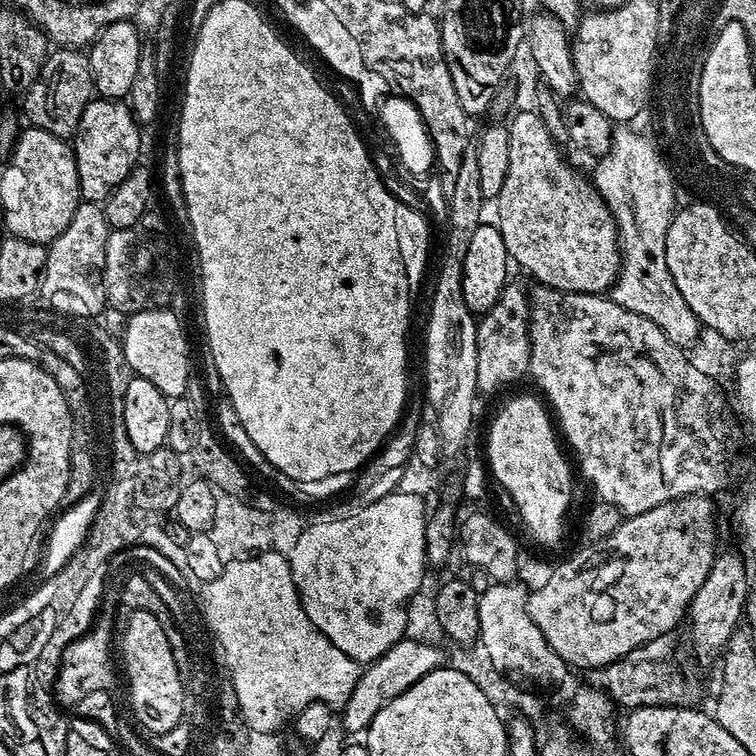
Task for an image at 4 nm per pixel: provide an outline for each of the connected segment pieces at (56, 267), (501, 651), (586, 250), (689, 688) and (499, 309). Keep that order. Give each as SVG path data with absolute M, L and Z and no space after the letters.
M81 202L78 210L74 210L74 218L70 218L70 226L66 226L66 230L62 230L62 234L58 234L58 238L54 238L52 243L47 245L48 257L38 289L39 295L44 295L46 303L53 304L60 312L69 312L72 318L89 318L88 316L96 316L100 311L105 311L104 267L109 231L103 207L96 202Z
M516 580L494 582L477 597L479 645L489 655L494 668L510 678L531 680L538 686L558 684L565 678L568 665L546 641L542 630L534 625L528 612L528 588L520 583Z
M520 110L515 114L512 124L507 125L510 170L506 170L506 182L494 201L494 220L502 234L502 242L506 242L511 263L525 268L537 280L537 285L553 288L556 292L581 292L591 296L607 293L620 275L620 233L606 202L589 177L587 180L579 176L564 161L561 145L546 132L536 110Z
M672 634L659 636L648 644L630 650L630 654L621 660L615 660L601 668L587 669L587 683L599 692L605 692L615 705L621 709L624 707L624 710L646 706L691 708L699 705L699 686L690 677L684 676L683 670L676 665L676 638Z
M515 282L505 287L504 293L494 302L489 312L479 317L476 326L478 342L478 386L477 393L500 392L507 384L529 375L528 363L532 353L532 343L528 326L530 323L530 296Z

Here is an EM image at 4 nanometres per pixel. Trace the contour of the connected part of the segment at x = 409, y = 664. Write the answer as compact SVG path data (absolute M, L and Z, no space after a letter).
M403 639L398 641L386 654L382 654L377 660L372 661L361 671L358 682L350 694L350 698L342 706L344 712L344 722L342 728L345 733L363 733L370 726L374 714L382 710L382 706L389 704L394 698L398 698L414 682L426 678L435 668L441 667L445 663L444 652L440 648L435 648L435 643L426 641L412 641Z

